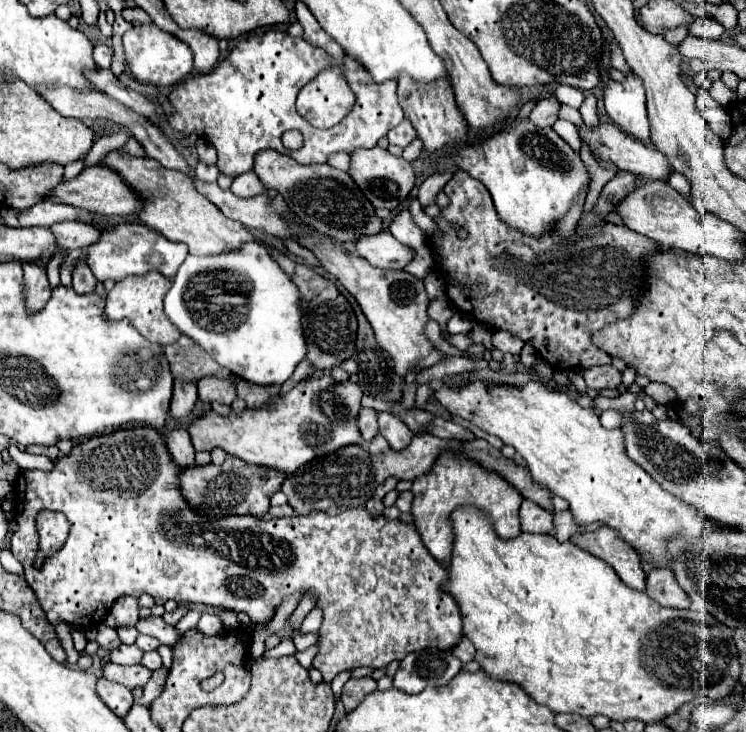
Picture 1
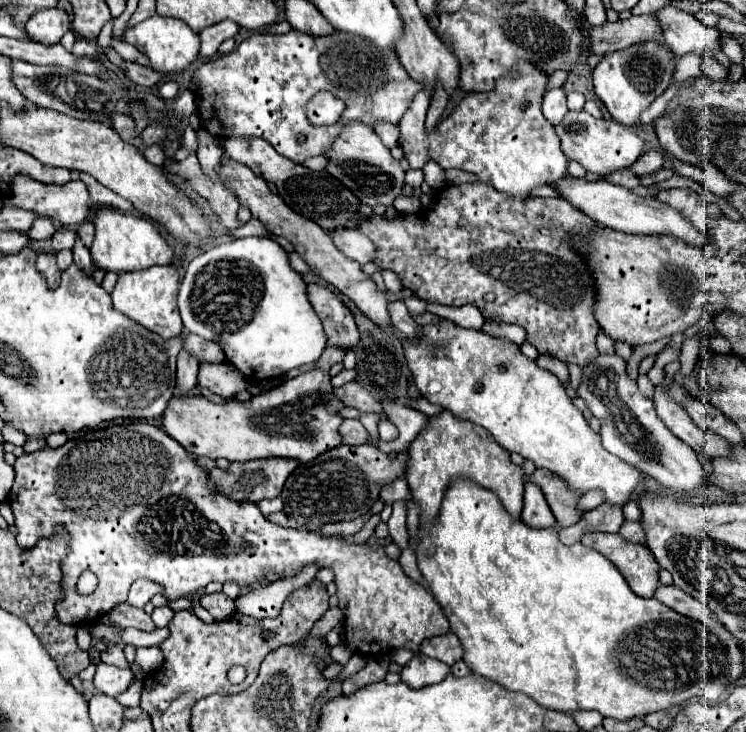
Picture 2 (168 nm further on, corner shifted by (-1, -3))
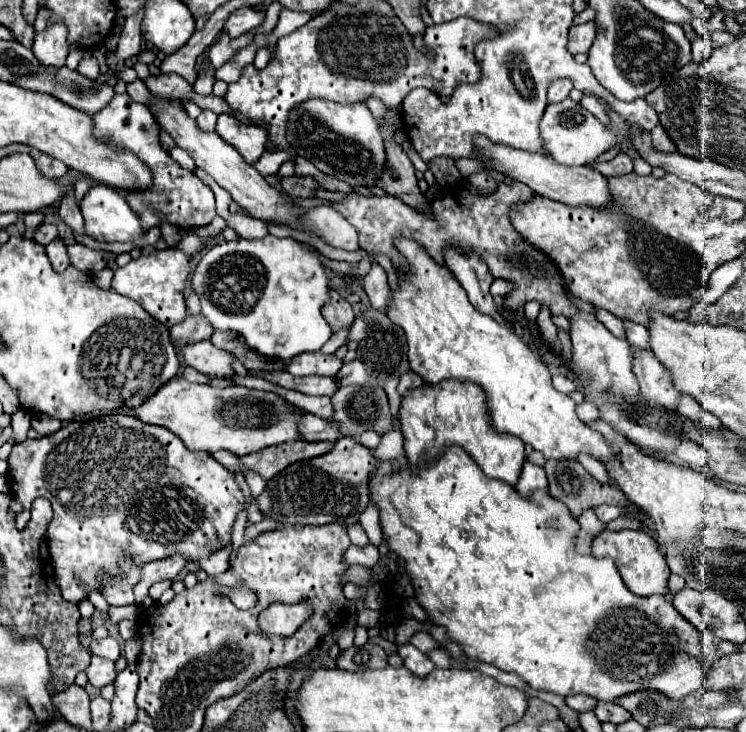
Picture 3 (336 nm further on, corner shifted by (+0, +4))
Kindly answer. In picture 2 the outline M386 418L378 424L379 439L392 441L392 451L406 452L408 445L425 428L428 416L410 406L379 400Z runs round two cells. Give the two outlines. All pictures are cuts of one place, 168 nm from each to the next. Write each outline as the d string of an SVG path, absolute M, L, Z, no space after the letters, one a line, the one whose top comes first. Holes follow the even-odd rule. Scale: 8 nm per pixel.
M379 400L379 403L388 421L398 428L399 437L392 441L392 451L406 452L408 445L425 428L428 416L410 406L399 405L388 400Z
M382 418L380 424L378 424L379 439L384 441L393 441L399 437L398 428L388 418Z

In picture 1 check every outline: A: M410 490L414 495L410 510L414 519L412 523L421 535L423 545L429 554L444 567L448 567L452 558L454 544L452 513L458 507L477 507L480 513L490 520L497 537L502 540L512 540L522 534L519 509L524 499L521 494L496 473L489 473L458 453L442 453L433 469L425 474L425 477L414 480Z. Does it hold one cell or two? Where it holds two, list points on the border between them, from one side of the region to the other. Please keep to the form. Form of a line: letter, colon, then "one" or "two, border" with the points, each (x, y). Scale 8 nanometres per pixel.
A: one

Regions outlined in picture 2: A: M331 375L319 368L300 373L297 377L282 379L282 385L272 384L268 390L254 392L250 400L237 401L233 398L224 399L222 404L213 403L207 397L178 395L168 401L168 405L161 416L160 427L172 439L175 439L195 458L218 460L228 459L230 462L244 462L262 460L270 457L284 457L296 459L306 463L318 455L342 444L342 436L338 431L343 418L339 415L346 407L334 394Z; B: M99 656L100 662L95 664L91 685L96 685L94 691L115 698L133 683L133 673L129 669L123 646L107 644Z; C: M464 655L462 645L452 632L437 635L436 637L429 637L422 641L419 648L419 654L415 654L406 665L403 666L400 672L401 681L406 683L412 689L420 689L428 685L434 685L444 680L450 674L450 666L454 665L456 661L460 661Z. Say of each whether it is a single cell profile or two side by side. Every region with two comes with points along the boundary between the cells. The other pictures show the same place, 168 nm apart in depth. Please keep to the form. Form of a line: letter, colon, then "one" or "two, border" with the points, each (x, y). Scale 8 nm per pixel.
A: one
B: two, border (100, 661), (114, 665), (128, 668)
C: two, border (419, 654), (437, 658), (449, 666)

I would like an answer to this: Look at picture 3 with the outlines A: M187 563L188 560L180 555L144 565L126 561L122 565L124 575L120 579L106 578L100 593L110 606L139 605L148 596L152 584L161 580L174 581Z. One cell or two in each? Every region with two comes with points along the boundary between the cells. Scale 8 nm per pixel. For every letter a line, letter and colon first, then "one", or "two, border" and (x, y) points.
A: two, border (142, 565), (139, 577), (132, 586), (136, 602)

